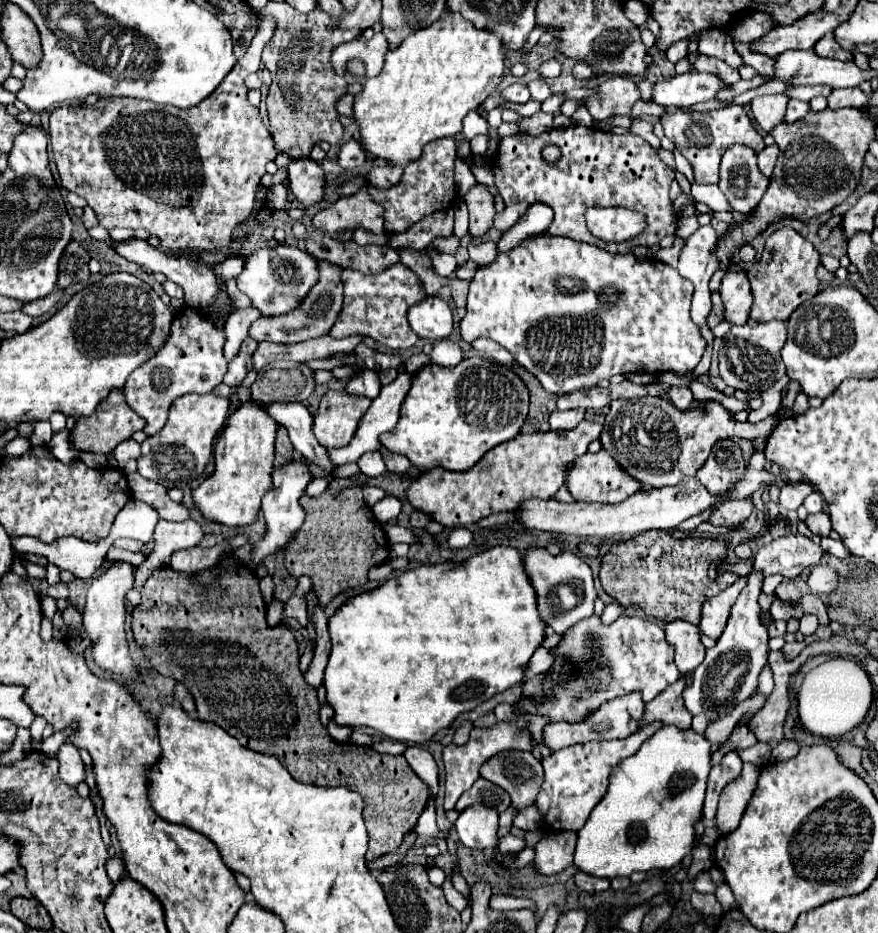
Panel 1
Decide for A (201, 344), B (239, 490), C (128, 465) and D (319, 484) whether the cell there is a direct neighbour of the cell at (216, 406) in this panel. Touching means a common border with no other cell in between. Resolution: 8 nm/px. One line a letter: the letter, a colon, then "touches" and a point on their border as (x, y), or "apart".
A: touches (172, 403)
B: touches (217, 436)
C: touches (138, 457)
D: apart

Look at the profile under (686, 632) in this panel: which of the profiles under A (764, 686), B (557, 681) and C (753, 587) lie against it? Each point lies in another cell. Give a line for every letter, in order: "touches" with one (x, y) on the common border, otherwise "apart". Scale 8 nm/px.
A: apart
B: touches (674, 651)
C: touches (699, 664)

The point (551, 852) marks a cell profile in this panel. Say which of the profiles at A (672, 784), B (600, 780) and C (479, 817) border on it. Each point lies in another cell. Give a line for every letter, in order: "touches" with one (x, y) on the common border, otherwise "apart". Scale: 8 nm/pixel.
A: touches (574, 849)
B: touches (561, 829)
C: apart

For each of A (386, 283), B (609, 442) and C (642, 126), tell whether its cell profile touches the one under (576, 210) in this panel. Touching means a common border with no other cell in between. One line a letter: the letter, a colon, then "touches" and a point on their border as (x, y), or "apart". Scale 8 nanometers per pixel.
A: apart
B: apart
C: touches (644, 139)

